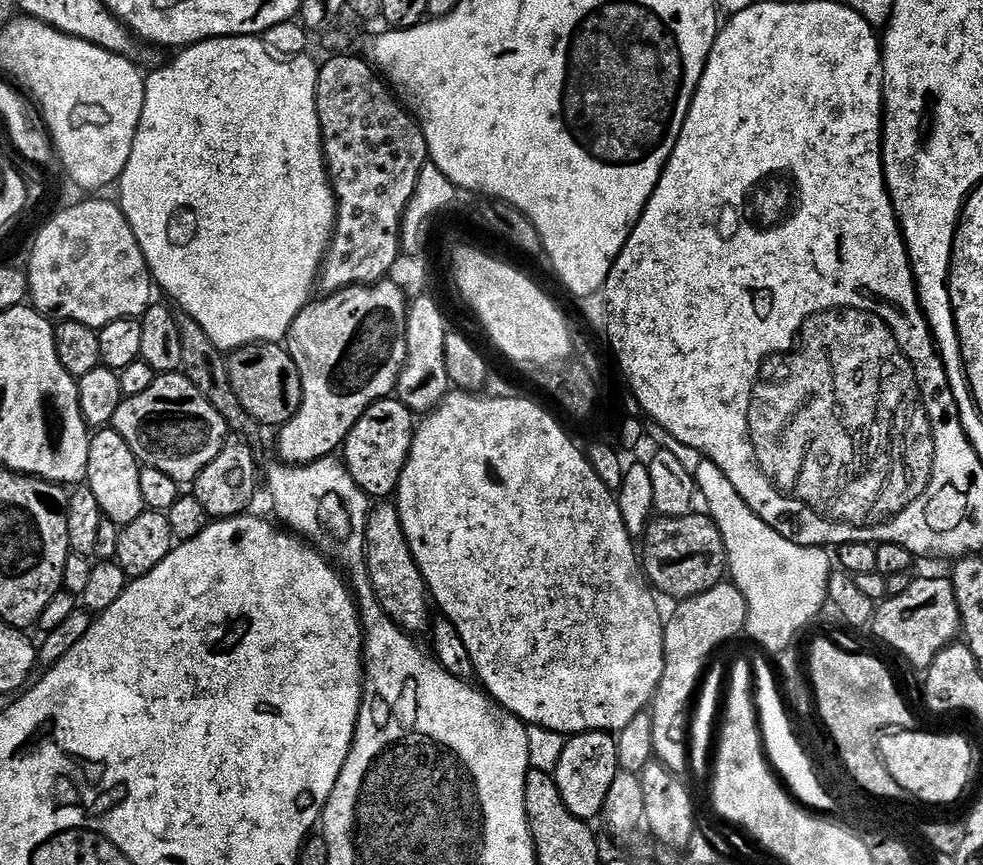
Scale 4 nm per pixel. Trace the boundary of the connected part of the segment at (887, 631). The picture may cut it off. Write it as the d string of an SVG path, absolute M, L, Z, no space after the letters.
M920 578L900 594L881 601L873 614L870 631L884 644L901 652L914 667L927 670L932 659L961 635L960 611L951 579Z

